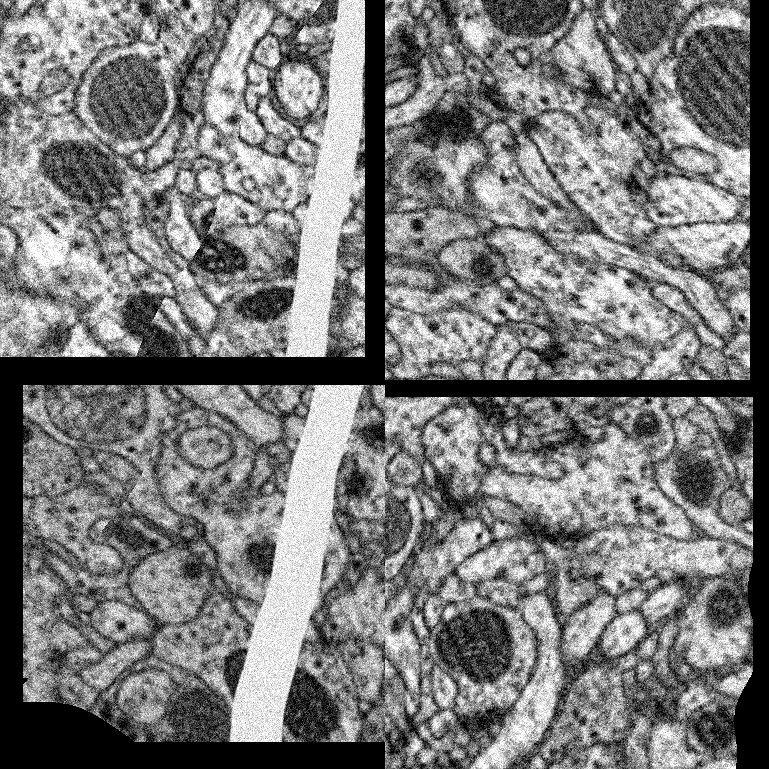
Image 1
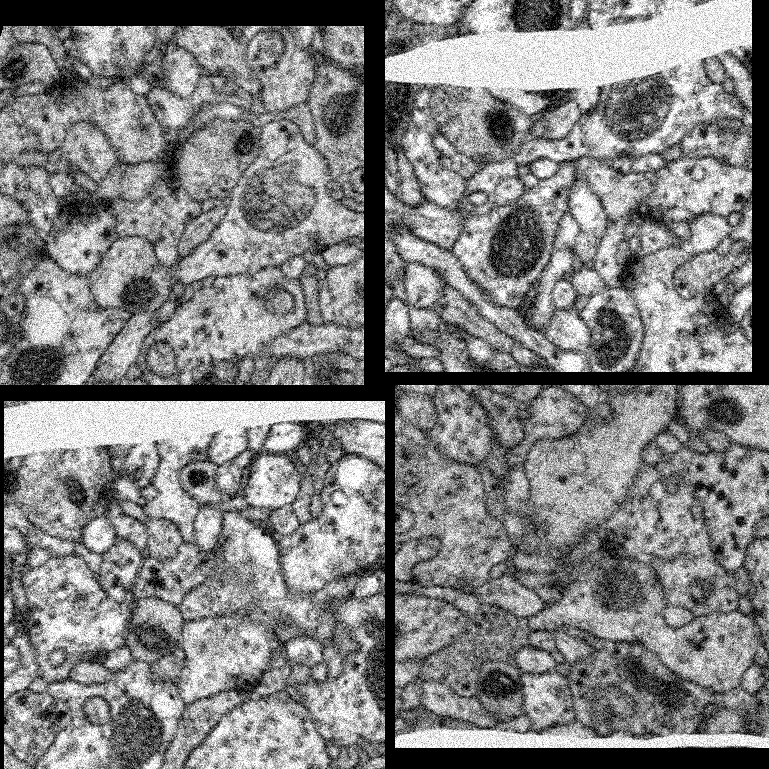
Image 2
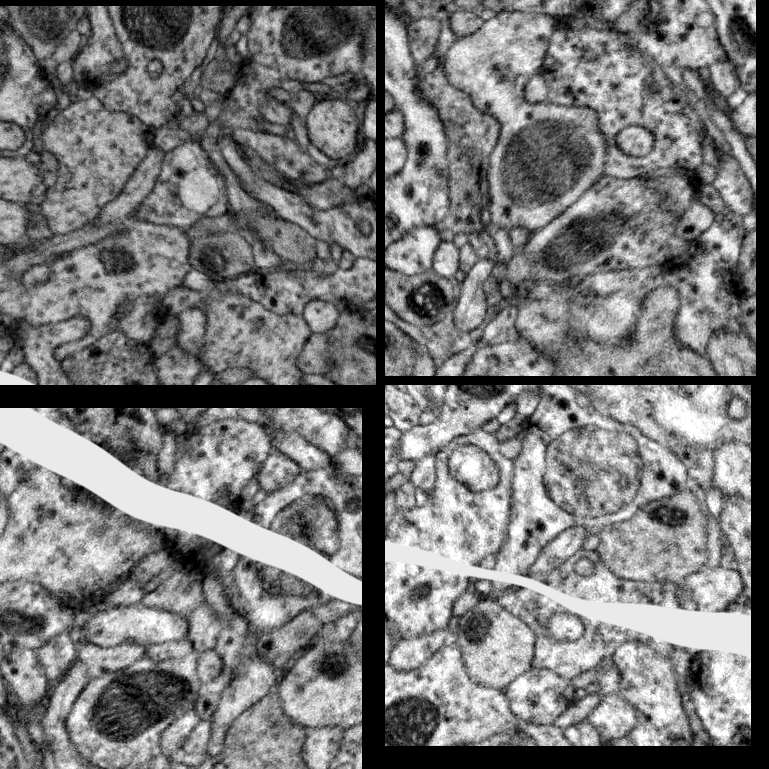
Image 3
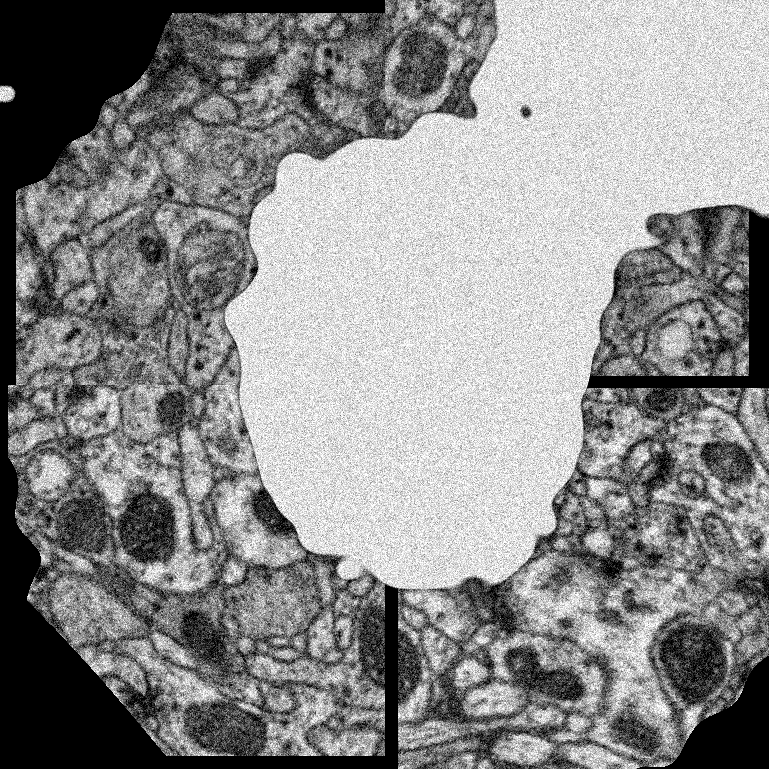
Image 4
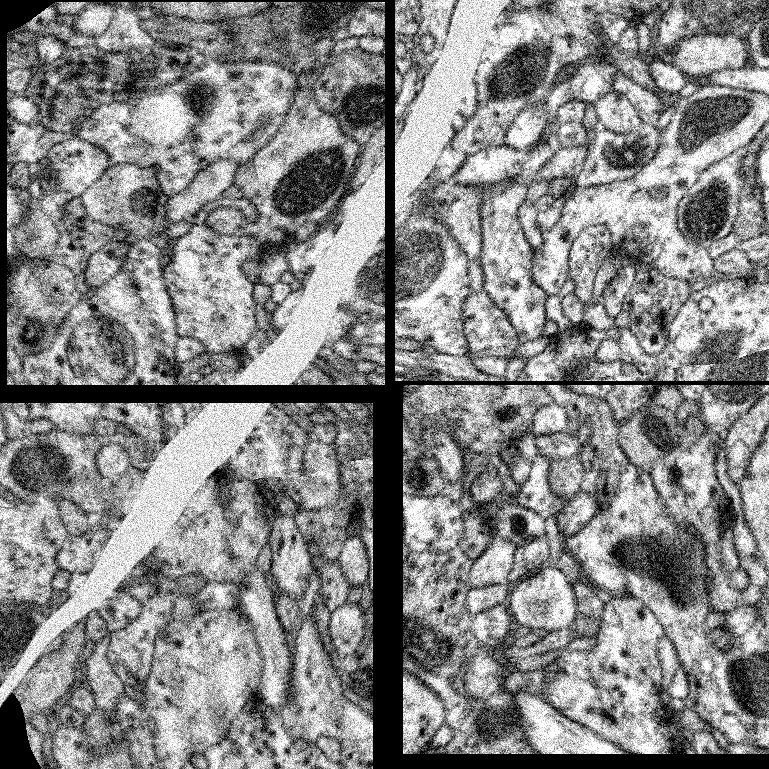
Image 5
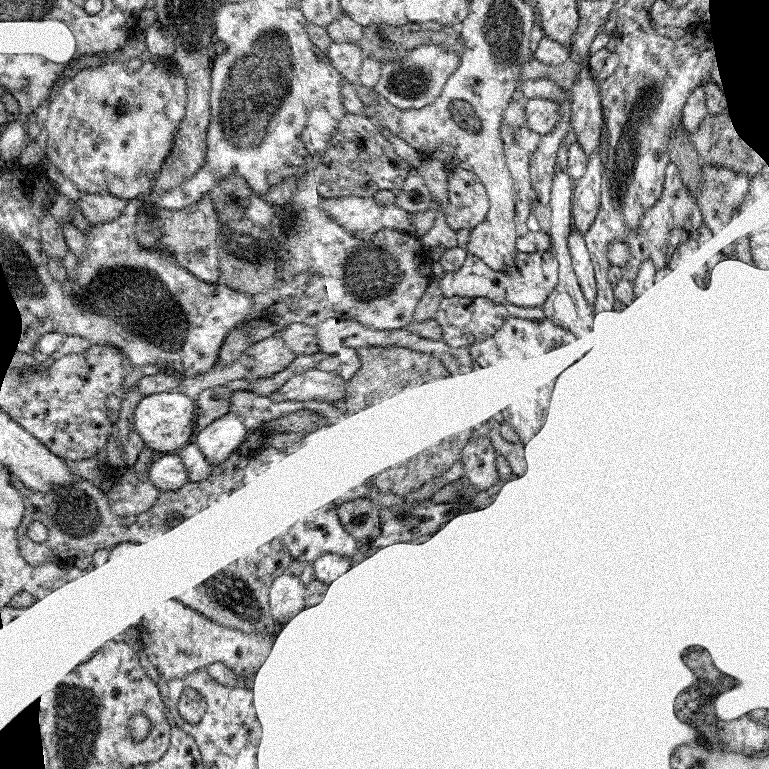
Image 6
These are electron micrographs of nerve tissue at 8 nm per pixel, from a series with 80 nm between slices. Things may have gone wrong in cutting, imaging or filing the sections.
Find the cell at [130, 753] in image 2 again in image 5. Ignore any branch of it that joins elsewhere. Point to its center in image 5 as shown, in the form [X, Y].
[719, 331]

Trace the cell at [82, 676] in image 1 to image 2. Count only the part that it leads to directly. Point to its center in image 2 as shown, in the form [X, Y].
[5, 209]

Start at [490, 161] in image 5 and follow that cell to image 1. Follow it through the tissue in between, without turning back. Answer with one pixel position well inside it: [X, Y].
[519, 560]

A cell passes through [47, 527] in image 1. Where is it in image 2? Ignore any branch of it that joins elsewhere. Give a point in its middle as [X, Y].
[166, 209]

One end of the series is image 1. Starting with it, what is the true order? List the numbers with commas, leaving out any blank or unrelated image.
1, 3, 4, 2, 5, 6

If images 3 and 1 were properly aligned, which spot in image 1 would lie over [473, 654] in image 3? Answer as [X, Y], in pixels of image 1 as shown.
[191, 595]

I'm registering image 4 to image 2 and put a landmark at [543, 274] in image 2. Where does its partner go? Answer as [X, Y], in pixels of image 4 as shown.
[432, 672]

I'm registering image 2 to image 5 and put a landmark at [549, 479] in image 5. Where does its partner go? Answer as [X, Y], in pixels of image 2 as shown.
[161, 518]

